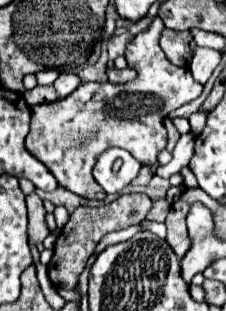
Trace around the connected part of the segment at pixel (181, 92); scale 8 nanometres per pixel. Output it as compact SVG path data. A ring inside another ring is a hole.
M155 17L155 21L151 23L151 27L143 33L139 33L125 51L125 59L127 65L133 67L137 71L137 77L129 83L123 85L113 85L113 83L81 83L71 95L55 101L55 103L45 103L45 105L37 105L33 107L31 113L31 131L27 135L27 149L37 155L37 159L55 175L55 179L59 181L61 187L73 191L75 195L81 195L85 199L105 199L105 193L101 189L101 185L93 179L91 171L93 165L97 161L97 157L109 149L109 147L119 147L129 151L137 161L143 166L150 166L157 163L157 155L159 151L165 149L167 145L167 131L163 125L163 119L175 111L177 107L197 99L203 91L203 85L197 83L189 69L181 69L177 65L173 65L163 49L159 47L159 33L163 31L163 21L159 17Z

